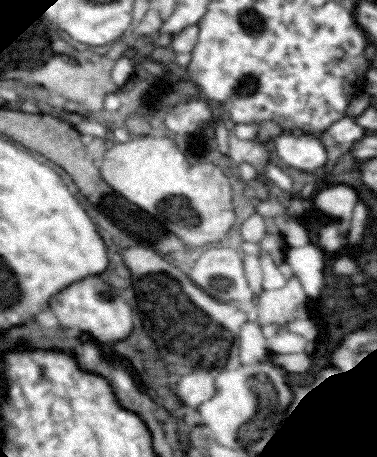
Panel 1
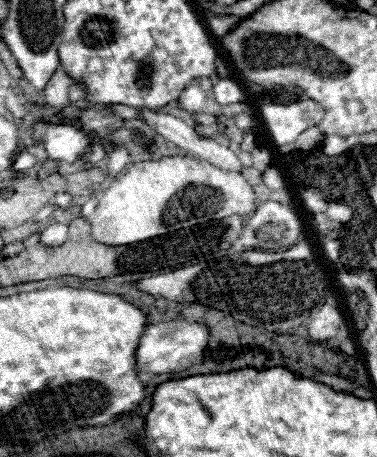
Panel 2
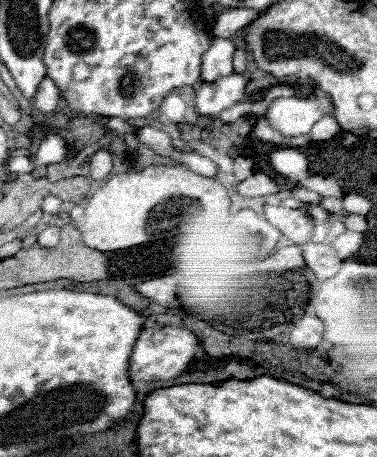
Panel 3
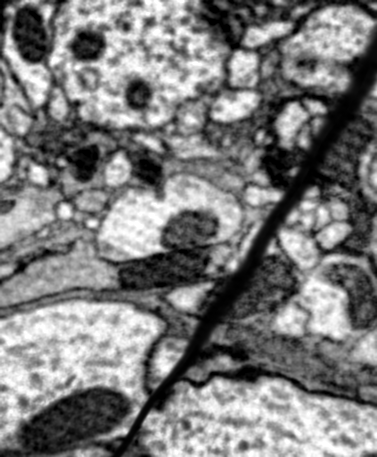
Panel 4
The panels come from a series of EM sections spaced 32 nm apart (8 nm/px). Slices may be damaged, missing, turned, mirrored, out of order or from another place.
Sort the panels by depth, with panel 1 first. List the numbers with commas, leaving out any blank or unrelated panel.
1, 4, 3, 2

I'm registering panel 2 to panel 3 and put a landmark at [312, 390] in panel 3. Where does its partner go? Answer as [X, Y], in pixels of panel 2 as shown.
[323, 385]

